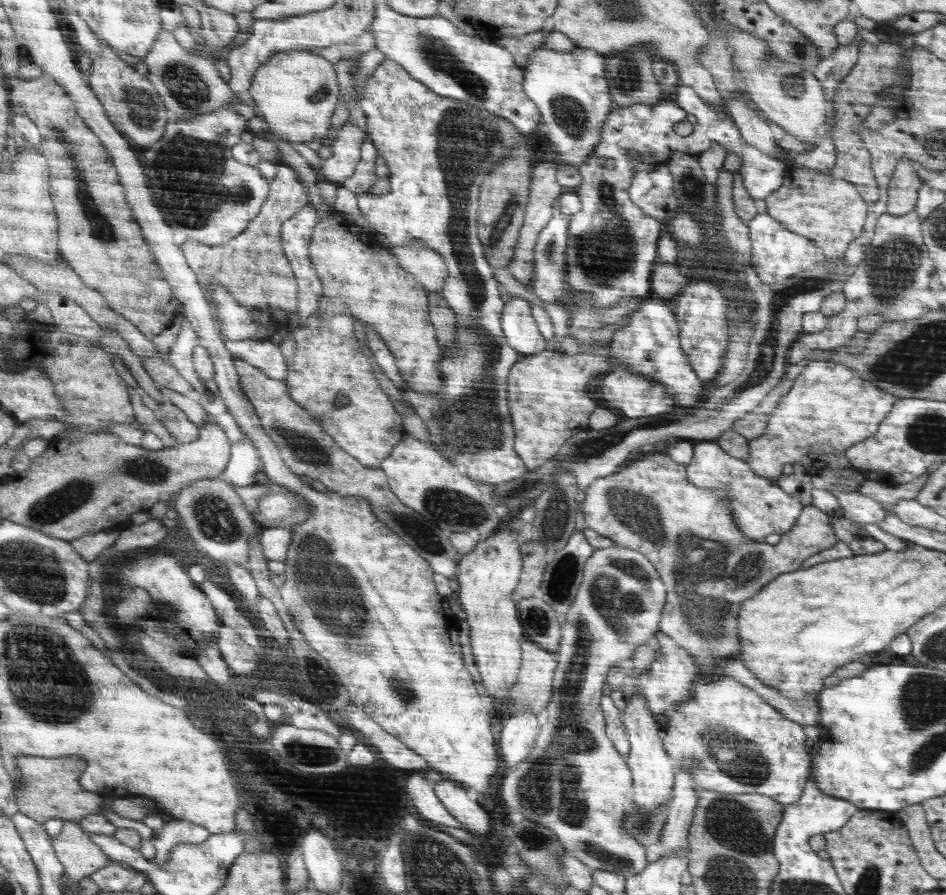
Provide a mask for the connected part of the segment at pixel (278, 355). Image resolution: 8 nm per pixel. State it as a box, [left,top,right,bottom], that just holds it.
[223,338,287,381]

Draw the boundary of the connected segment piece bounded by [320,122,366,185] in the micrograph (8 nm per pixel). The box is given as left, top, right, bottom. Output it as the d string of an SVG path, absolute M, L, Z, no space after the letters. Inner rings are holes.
M345 122L331 143L332 156L322 162L320 172L326 178L339 185L354 174L361 160L361 144L366 132L354 122Z

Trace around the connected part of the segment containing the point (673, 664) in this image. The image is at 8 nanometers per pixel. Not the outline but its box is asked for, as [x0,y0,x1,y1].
[636,632,700,716]

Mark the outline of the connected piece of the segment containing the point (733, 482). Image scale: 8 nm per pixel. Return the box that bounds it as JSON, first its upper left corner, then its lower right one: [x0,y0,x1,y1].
[686,440,802,541]

